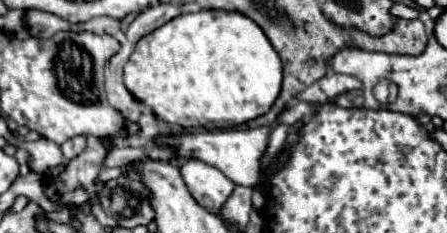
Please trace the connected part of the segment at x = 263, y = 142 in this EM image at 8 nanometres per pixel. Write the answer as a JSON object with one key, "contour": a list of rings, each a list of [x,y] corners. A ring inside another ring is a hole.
{"contour":[[[264,125],[264,127],[256,127],[256,129],[213,129],[205,130],[201,133],[180,135],[176,139],[170,139],[170,137],[154,139],[152,143],[156,143],[156,145],[172,145],[180,159],[196,157],[196,159],[220,169],[232,183],[244,185],[244,187],[250,187],[250,185],[254,187],[260,181],[262,157],[264,157],[266,149],[268,149],[270,133],[272,133],[272,125]]]}

